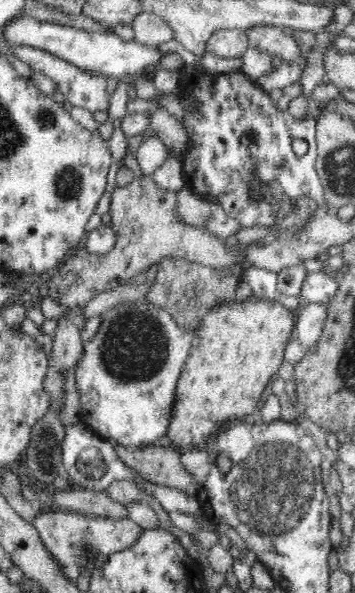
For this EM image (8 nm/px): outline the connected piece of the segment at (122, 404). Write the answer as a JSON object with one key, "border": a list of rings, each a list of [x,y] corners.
{"border":[[[145,297],[136,302],[119,302],[103,312],[103,324],[95,338],[85,346],[85,356],[75,370],[75,385],[81,401],[82,420],[103,440],[117,440],[130,447],[151,446],[167,434],[168,418],[172,412],[176,382],[191,348],[192,334],[177,326],[164,308],[148,302]]]}

